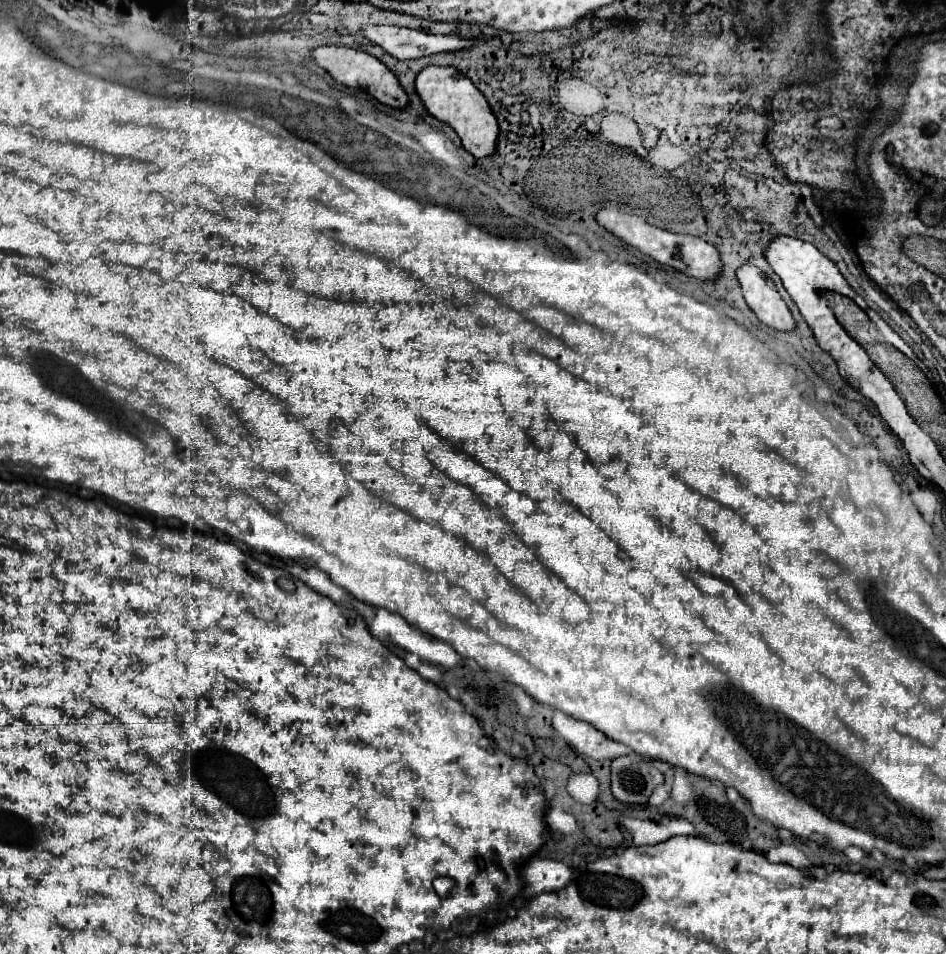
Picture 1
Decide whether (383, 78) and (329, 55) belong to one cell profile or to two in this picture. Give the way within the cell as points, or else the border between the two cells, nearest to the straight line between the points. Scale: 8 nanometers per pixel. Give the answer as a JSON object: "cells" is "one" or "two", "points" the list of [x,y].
{"cells":"one","points":[[383,82]]}

